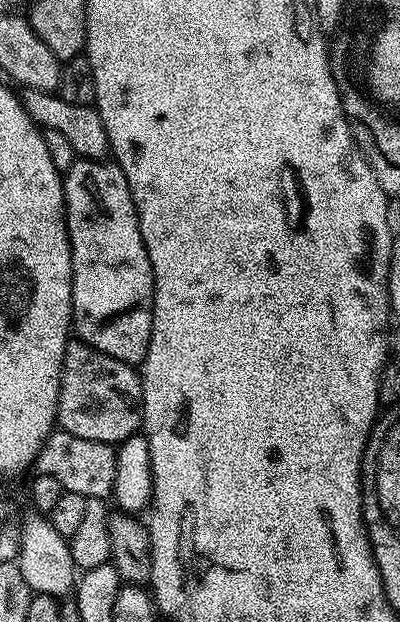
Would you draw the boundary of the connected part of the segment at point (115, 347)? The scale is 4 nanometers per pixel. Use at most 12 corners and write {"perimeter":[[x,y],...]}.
{"perimeter":[[110,160],[64,175],[72,330],[141,363],[154,273]]}

